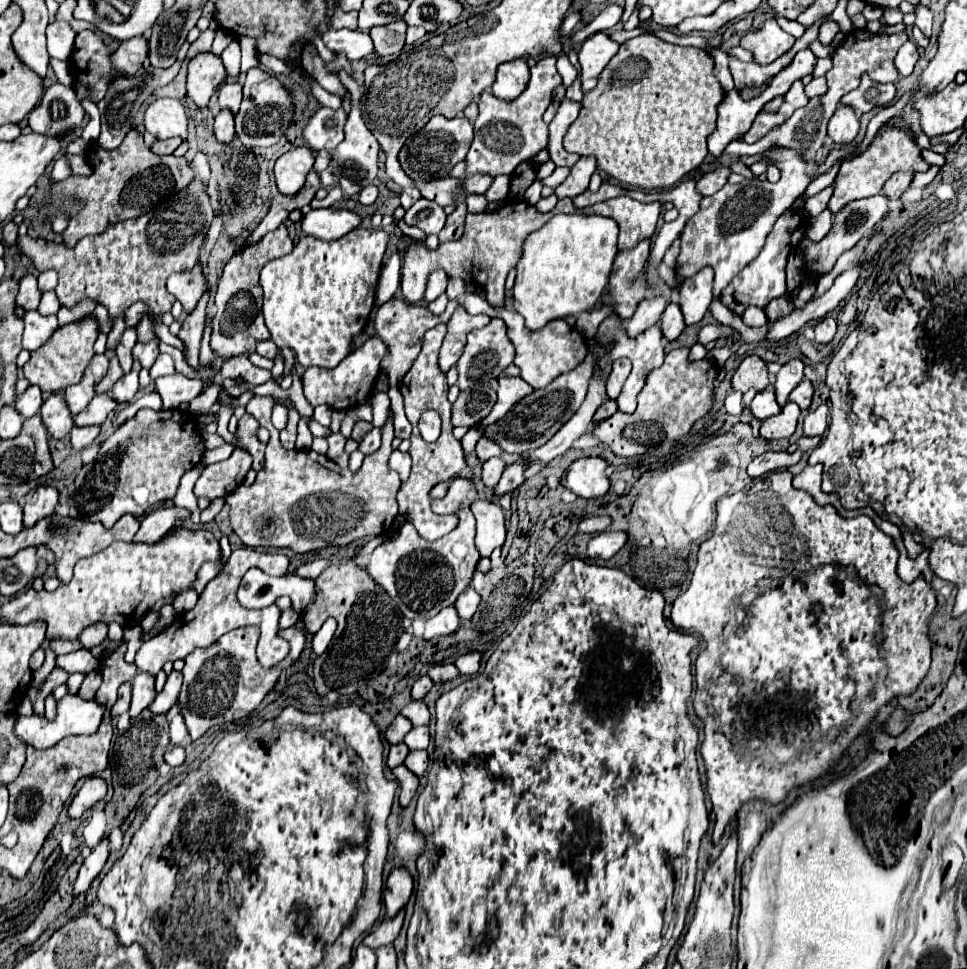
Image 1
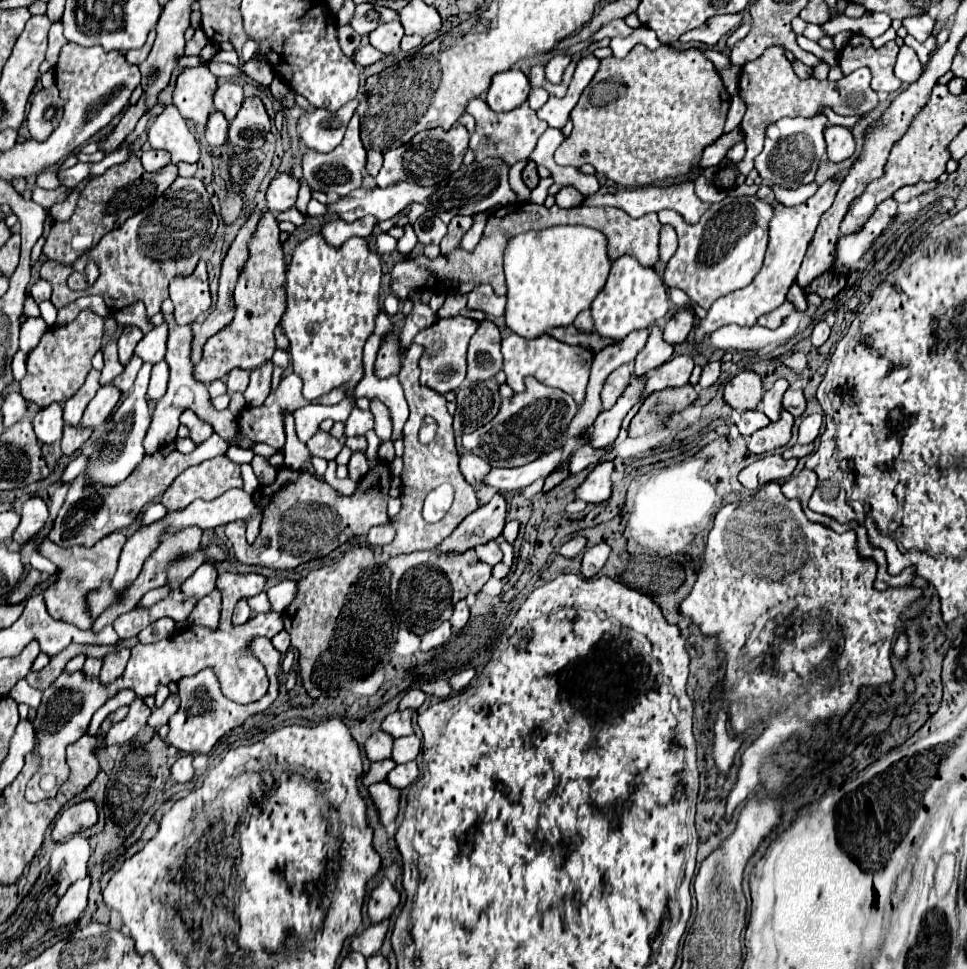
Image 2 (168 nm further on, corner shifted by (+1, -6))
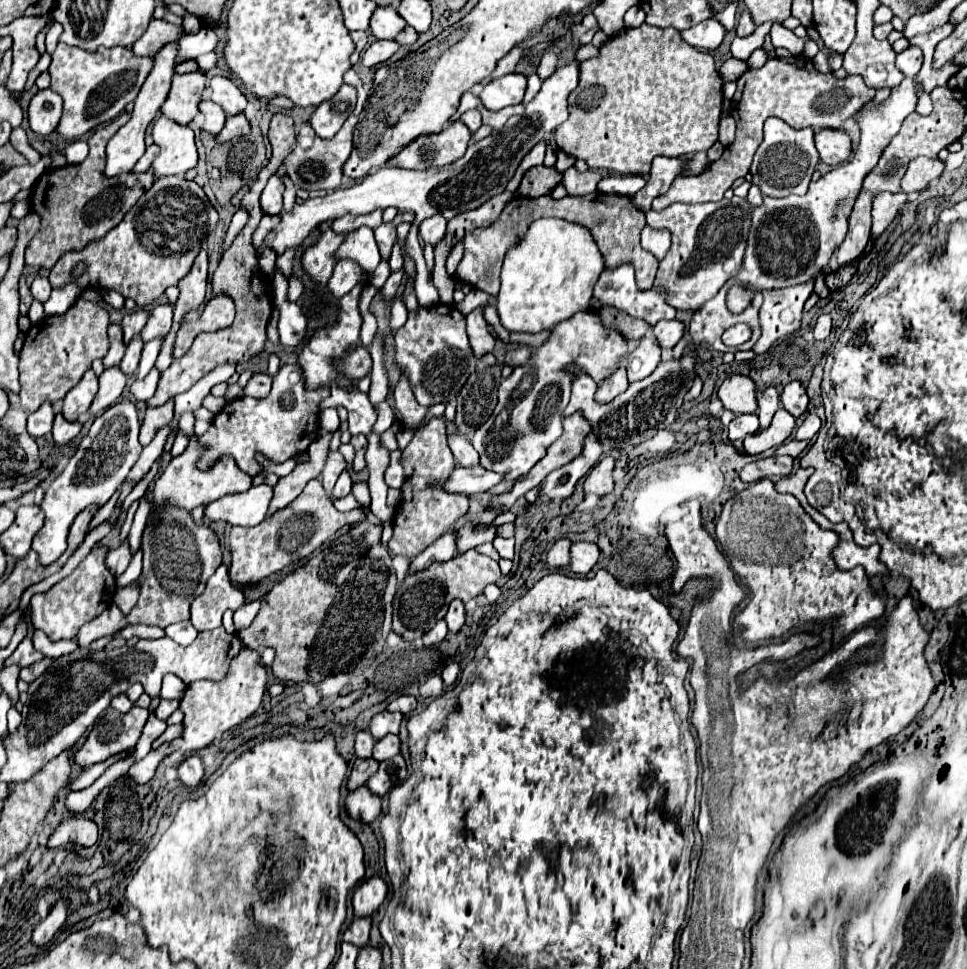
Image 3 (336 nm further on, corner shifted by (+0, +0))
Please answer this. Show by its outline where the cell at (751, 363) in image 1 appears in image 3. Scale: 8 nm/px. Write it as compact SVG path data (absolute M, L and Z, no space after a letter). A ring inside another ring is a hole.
M728 377L718 389L718 397L724 403L724 407L734 415L756 413L756 385L750 377Z

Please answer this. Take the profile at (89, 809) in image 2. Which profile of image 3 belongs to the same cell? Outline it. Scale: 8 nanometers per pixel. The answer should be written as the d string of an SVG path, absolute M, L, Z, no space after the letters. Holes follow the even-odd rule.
M84 817L66 819L50 837L48 849L72 849L72 847L92 847L98 839L98 827L94 821Z

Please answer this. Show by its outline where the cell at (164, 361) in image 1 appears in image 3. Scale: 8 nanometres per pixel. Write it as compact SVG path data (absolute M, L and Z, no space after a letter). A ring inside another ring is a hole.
M152 369L144 379L136 379L132 385L130 385L130 395L134 401L148 401L154 391L156 391L156 385L158 385L158 379L160 379L160 373L156 369Z

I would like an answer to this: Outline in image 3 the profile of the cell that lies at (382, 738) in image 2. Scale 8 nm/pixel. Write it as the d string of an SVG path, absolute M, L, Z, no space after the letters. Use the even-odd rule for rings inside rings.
M360 731L356 735L356 745L354 745L354 751L356 751L356 757L360 759L370 759L372 755L372 745L374 745L374 739L370 737L368 731Z

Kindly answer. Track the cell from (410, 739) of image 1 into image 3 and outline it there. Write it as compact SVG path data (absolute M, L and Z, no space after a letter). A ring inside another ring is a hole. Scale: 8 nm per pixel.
M386 735L384 739L374 743L372 759L386 761L386 759L392 759L394 755L398 755L398 753L400 753L400 739L398 739L398 735Z

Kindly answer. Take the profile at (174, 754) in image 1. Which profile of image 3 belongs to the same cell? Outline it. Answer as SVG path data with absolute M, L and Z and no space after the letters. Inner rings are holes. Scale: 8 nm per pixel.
M192 755L188 757L180 767L178 767L178 775L180 775L180 781L186 785L186 787L196 787L202 777L204 777L204 765L202 765L202 759L198 755Z

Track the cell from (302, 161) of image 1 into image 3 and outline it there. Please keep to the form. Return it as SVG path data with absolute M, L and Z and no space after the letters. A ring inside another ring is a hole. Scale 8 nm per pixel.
M276 175L266 183L266 187L260 195L260 207L266 215L282 213L282 189L280 187L282 187L282 181Z

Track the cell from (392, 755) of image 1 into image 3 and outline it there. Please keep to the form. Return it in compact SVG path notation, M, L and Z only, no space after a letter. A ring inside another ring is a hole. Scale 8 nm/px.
M356 759L352 765L352 773L348 777L348 791L362 787L376 771L378 771L378 763L374 759Z

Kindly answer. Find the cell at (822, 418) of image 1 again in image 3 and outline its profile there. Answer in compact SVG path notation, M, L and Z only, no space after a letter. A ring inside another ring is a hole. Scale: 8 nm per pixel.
M808 415L804 421L802 421L802 425L798 427L798 431L796 431L796 435L794 435L794 439L812 439L816 433L818 433L818 429L820 429L820 419L818 419L818 415Z

